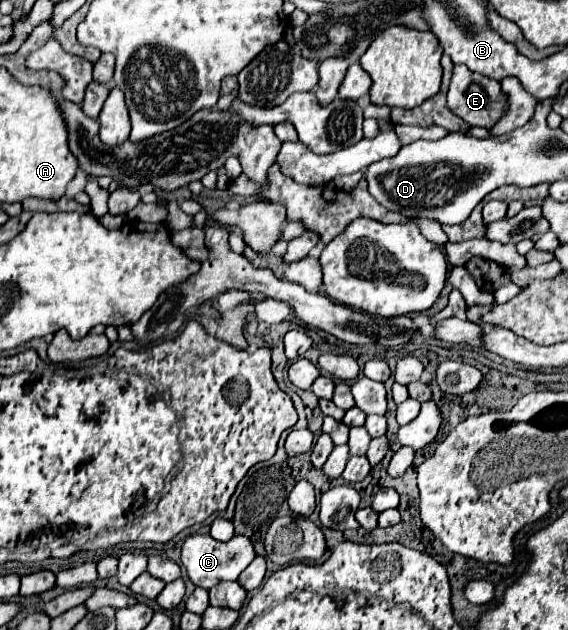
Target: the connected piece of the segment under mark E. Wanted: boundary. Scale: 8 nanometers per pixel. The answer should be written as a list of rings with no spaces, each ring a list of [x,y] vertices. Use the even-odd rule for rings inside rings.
[[[455,65],[453,77],[451,77],[451,87],[447,91],[447,105],[465,123],[489,129],[503,117],[505,107],[507,107],[507,97],[495,79],[489,79],[481,73],[473,73],[465,65]]]

